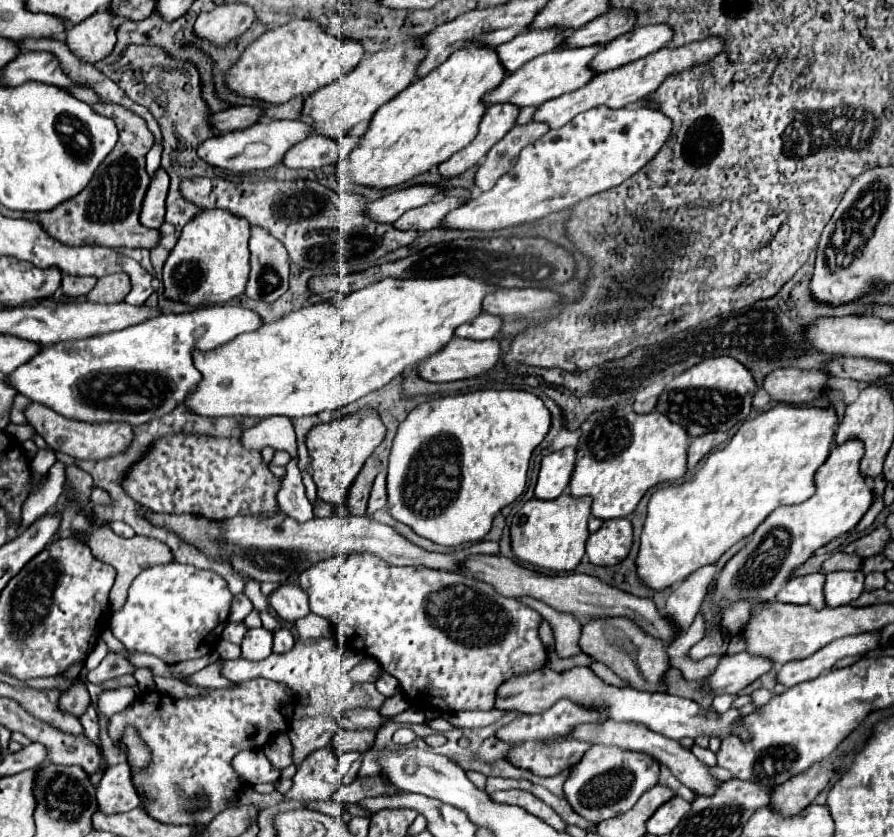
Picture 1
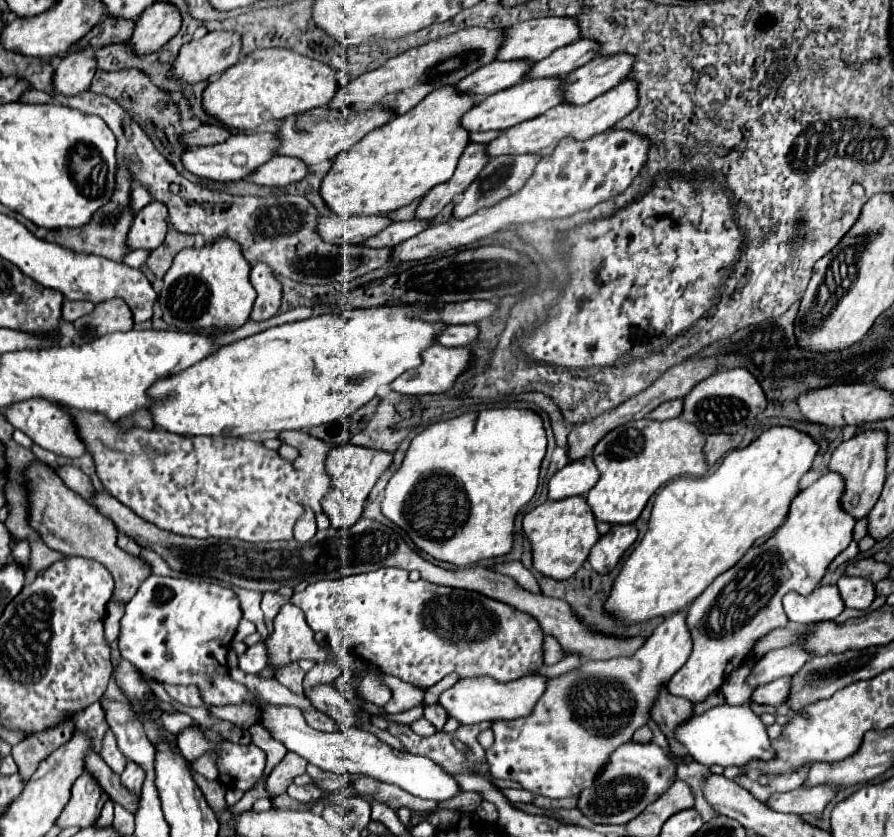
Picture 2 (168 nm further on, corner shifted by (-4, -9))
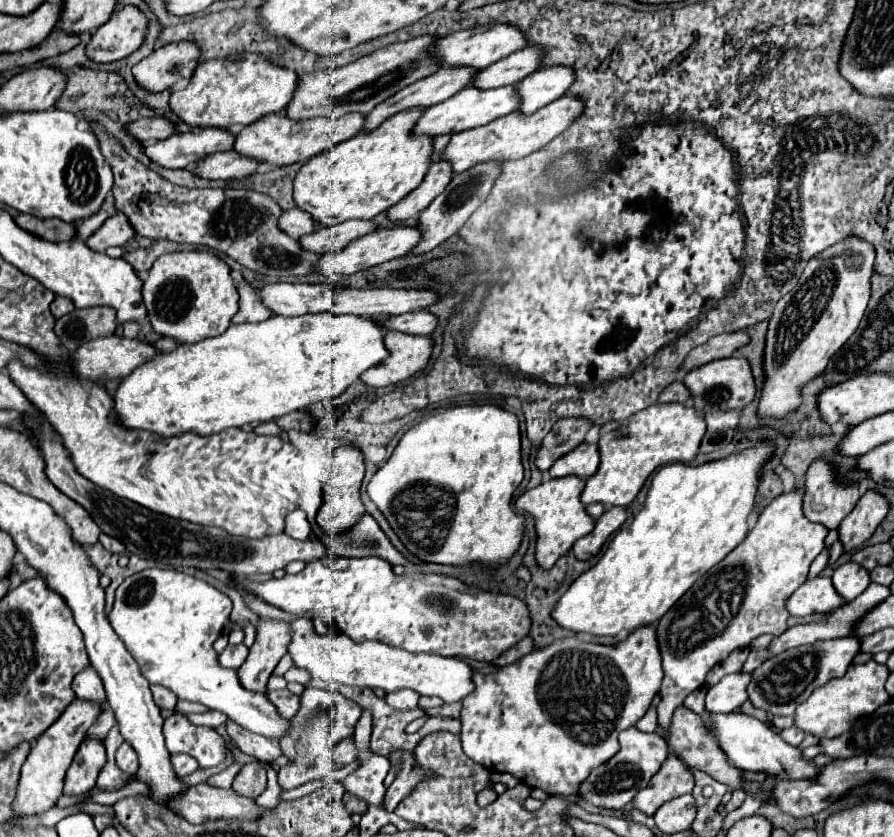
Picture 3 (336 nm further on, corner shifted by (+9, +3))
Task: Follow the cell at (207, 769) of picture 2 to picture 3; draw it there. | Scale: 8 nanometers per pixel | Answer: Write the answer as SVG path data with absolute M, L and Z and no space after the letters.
M171 755L171 765L173 765L175 775L179 775L179 777L185 777L185 775L193 773L195 769L199 769L199 763L189 755Z

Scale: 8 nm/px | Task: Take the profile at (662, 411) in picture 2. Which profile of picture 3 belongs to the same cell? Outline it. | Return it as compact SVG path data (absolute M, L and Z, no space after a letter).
M683 381L671 383L669 387L665 387L665 391L661 391L661 399L659 403L687 403L689 401L689 391L683 385Z

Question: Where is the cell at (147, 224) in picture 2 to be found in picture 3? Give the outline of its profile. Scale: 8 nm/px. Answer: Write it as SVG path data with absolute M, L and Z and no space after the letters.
M115 213L87 239L87 247L91 251L105 251L109 247L121 247L129 239L133 239L133 227L129 227L125 215Z

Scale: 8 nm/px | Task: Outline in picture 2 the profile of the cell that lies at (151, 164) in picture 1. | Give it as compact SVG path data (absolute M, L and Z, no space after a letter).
M138 185L138 189L132 191L132 207L134 207L134 211L142 209L150 201L152 201L152 193L150 193L150 189L146 185Z

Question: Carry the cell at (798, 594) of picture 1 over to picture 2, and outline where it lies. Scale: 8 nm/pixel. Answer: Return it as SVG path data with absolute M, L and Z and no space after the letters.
M822 585L810 595L788 593L784 597L784 611L792 623L810 625L836 619L844 611L844 603L836 585Z

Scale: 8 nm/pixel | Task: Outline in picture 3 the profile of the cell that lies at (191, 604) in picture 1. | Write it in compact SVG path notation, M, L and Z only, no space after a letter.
M145 569L141 573L127 577L117 587L109 621L115 633L119 635L119 639L125 643L125 647L133 655L133 659L139 663L141 673L149 683L171 689L177 695L177 699L203 703L209 709L221 711L229 719L239 723L243 729L279 739L281 735L285 735L285 727L289 727L289 721L277 715L277 709L265 699L265 693L253 695L251 691L243 691L241 683L237 683L237 671L223 669L217 663L213 641L223 633L221 627L229 621L229 613L231 613L231 599L225 593L211 587L209 583L195 579L191 575L179 573L179 571L171 571L171 569Z

